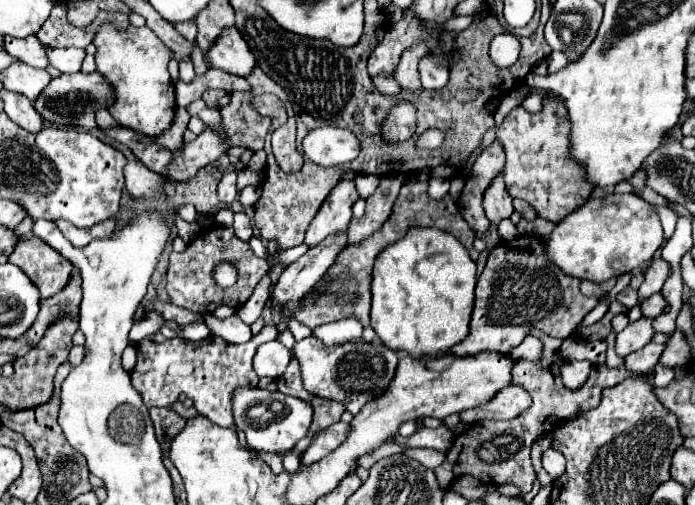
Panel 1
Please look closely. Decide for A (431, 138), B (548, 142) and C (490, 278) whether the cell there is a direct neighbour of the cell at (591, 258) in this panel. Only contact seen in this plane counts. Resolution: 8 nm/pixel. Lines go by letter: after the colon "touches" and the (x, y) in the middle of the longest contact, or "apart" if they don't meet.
A: apart
B: touches (573, 211)
C: touches (556, 265)

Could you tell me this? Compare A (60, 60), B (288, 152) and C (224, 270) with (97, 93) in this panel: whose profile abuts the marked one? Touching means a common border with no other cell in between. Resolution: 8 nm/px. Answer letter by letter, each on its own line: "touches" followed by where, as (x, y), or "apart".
A: touches (71, 72)
B: apart
C: apart

